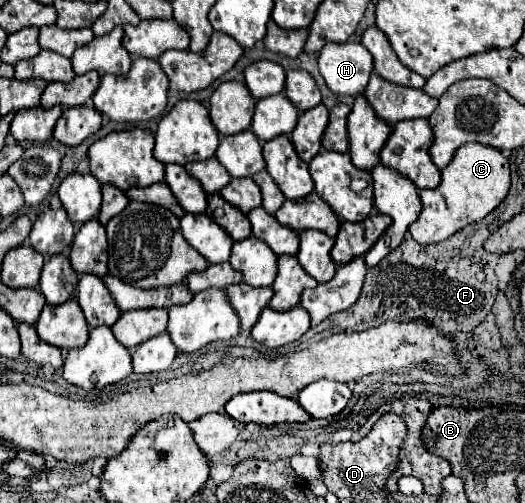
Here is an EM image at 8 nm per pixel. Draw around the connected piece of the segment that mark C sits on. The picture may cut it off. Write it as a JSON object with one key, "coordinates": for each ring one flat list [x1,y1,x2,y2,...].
{"coordinates":[[465,143,453,157,453,161,441,171,441,183,435,189,419,191,423,211,415,223,409,225,409,233,413,229,413,239,421,245,439,243,453,233,461,231,469,223,475,223,487,217,507,195,509,191,509,161,495,147,483,143]]}

